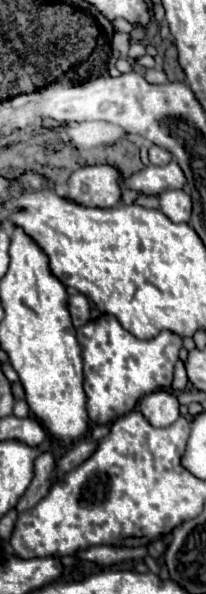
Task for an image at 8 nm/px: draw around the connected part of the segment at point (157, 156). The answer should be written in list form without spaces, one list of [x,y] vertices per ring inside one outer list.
[[[150,146],[148,154],[150,154],[150,162],[156,164],[156,166],[160,166],[160,164],[168,164],[168,162],[172,160],[172,154],[170,154],[168,150],[160,148],[160,146]]]

